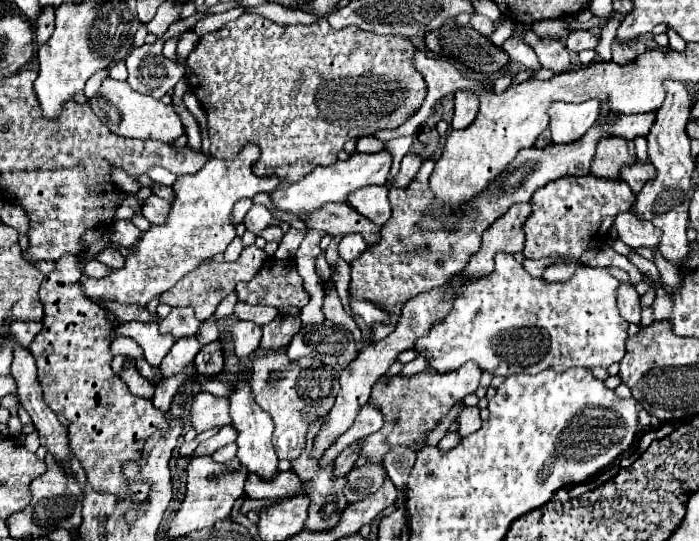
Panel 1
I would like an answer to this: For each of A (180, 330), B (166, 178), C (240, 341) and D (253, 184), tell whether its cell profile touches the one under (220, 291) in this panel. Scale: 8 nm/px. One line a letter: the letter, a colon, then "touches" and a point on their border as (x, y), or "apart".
A: touches (191, 307)
B: apart
C: apart
D: touches (184, 275)

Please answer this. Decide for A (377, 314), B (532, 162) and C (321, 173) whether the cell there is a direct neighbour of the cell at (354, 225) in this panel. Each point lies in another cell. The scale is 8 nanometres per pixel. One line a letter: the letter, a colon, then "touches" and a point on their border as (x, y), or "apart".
A: apart
B: touches (378, 237)
C: touches (322, 205)

